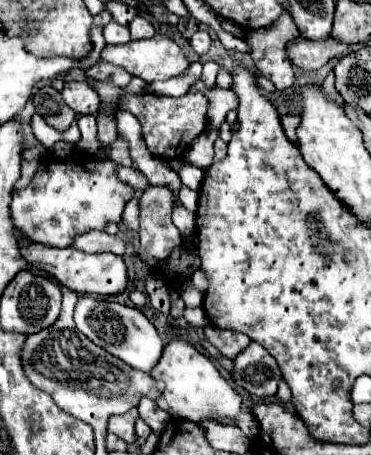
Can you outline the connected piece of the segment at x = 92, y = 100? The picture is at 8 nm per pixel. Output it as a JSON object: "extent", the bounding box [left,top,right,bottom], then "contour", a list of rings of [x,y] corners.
{"extent":[61,80,101,114],"contour":[[[75,80],[65,82],[61,96],[77,114],[97,114],[101,104],[97,92],[85,82],[75,82]]]}

